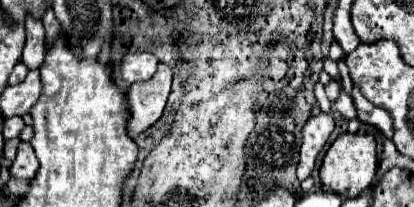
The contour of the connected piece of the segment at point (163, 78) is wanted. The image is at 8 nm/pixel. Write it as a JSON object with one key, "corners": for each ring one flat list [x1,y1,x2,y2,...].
{"corners":[[164,63,158,65,158,71,148,81,132,83,124,95,124,103,128,109,128,135,136,137,154,125,168,101,172,85,172,69]]}

